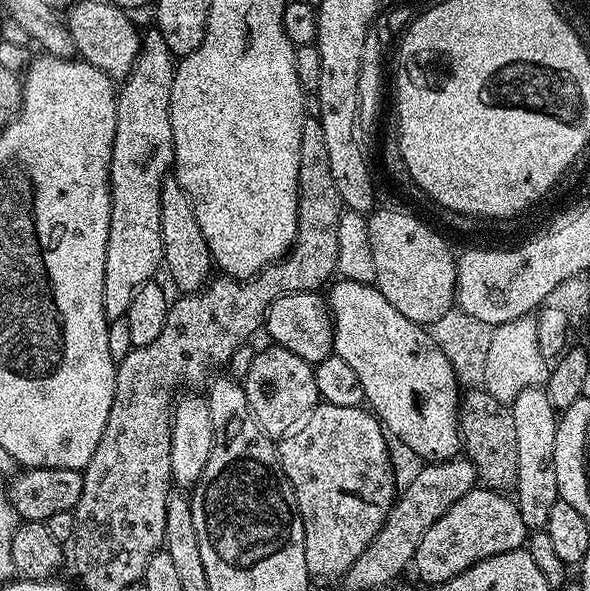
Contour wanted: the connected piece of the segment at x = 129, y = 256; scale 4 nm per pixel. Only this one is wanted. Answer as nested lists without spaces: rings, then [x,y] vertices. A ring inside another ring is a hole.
[[[149,27],[149,32],[145,31],[140,37],[140,53],[132,67],[132,73],[125,76],[118,88],[116,98],[116,129],[114,130],[114,146],[112,147],[112,161],[108,171],[108,181],[112,183],[112,205],[110,206],[110,234],[106,242],[106,278],[102,282],[102,306],[106,310],[109,321],[123,321],[130,310],[130,302],[134,294],[142,285],[149,283],[156,271],[161,271],[164,262],[164,247],[162,246],[162,202],[160,201],[160,191],[164,185],[166,177],[172,168],[172,155],[174,154],[174,134],[172,133],[172,123],[170,122],[170,90],[172,89],[172,74],[174,71],[174,57],[166,46],[166,38],[155,28]]]

